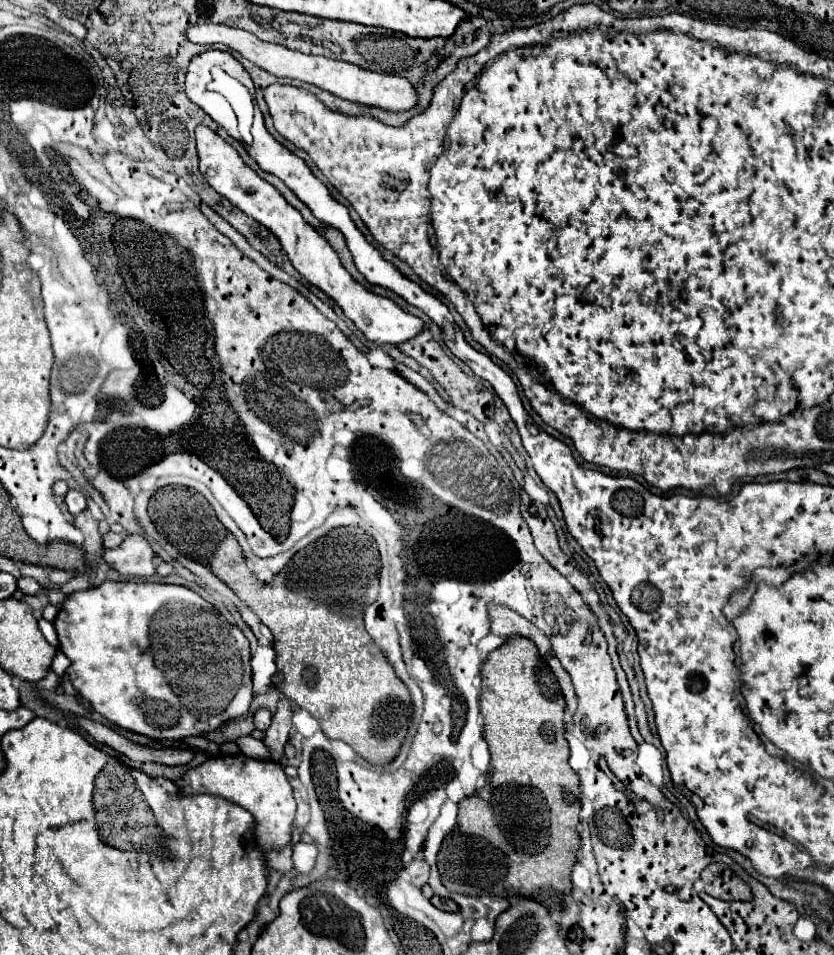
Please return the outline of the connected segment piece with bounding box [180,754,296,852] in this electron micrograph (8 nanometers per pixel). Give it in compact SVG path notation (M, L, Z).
M218 756L208 758L204 764L184 772L184 786L180 794L214 794L220 798L228 798L228 802L246 808L254 814L254 842L260 852L282 850L292 844L292 828L296 816L296 802L292 796L292 786L288 776L284 774L284 766L274 760L256 760L250 756Z

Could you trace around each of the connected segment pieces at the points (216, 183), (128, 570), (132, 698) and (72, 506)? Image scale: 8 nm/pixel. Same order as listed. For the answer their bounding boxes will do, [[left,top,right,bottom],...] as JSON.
[[196,126,424,344],[104,536,154,578],[54,582,252,740],[64,490,86,516]]

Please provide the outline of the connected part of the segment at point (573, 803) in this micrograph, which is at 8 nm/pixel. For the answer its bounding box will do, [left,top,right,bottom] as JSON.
[438,636,580,910]

